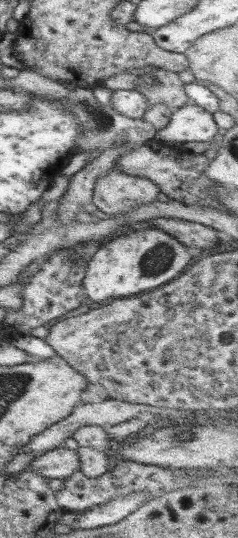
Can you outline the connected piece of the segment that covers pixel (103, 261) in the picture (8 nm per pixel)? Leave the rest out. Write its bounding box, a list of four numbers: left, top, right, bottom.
[82,227,191,303]

